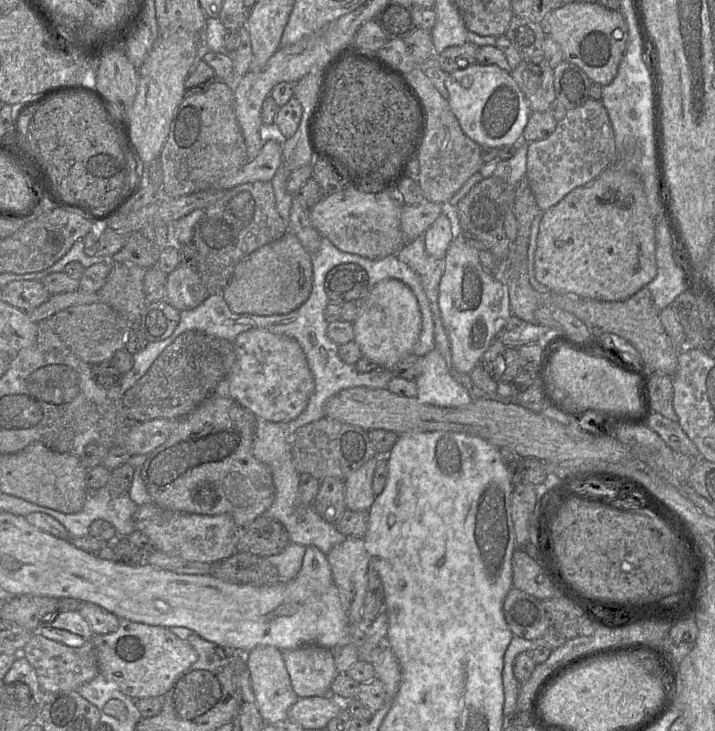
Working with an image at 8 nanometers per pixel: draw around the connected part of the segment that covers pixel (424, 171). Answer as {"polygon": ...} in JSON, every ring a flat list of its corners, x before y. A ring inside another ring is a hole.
{"polygon":[[416,67,406,73,409,84,421,97,427,112,426,134,418,155,418,184,426,199,434,203,447,203,476,172,484,162,481,146,470,139,460,127,448,100,444,99,432,81,424,73,423,67]]}

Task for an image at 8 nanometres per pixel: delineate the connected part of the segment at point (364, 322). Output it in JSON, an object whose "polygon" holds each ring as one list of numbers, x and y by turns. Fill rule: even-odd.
{"polygon":[[397,279,378,282,367,294,360,316,353,322,354,341,363,356,378,367,392,371,404,357,412,354,422,329,422,316,413,291]]}

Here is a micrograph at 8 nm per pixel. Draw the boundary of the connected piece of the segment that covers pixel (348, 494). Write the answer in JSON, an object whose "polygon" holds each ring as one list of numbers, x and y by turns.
{"polygon":[[377,455,368,460,345,480,345,503,353,511,369,511,375,495,372,490,373,475,378,463]]}

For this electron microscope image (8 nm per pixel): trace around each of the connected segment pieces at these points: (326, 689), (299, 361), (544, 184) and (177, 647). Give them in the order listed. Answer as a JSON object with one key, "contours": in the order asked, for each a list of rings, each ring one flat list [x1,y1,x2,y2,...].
{"contours":[[[310,644,282,653,292,688,299,698,324,696,330,692,331,684,339,674,333,650]],[[252,329,233,340,236,360,228,376,230,397,256,418,289,422,306,408,315,389,313,375,300,345,292,338]],[[589,98,582,106,568,110,548,138,528,144,526,178,538,207,546,211,575,188,591,183,616,159,608,112,601,101]],[[123,618,119,620,116,631,93,635,92,642,96,649,100,674,114,682,127,696,133,699,161,697,197,661,198,654,187,640,180,639,169,628]]]}

